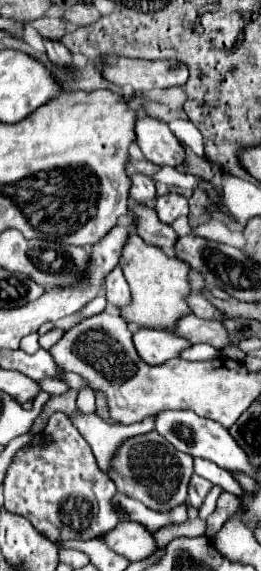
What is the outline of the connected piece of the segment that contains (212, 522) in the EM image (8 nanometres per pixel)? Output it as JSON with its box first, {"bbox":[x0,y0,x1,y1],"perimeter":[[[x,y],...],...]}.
{"bbox":[207,492,241,536],"perimeter":[[[223,492],[217,500],[217,508],[215,512],[207,518],[207,524],[209,524],[209,530],[207,530],[207,536],[213,536],[237,510],[241,508],[241,500],[229,492]]]}

